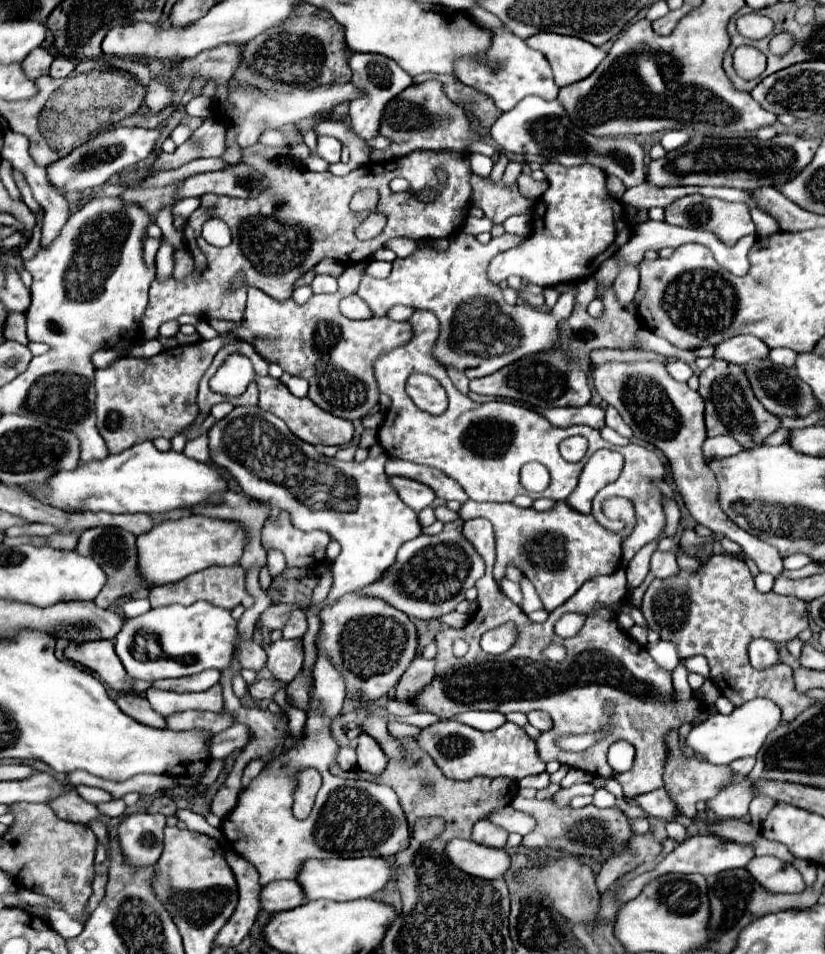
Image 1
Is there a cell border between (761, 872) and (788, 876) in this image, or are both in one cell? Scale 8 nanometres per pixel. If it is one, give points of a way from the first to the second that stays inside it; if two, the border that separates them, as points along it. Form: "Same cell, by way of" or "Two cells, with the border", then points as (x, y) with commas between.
Same cell, by way of (762, 880)

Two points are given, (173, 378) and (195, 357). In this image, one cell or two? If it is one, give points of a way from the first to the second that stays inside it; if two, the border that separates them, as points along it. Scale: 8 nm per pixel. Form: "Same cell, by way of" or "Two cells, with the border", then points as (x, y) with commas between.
Same cell, by way of (187, 371)

